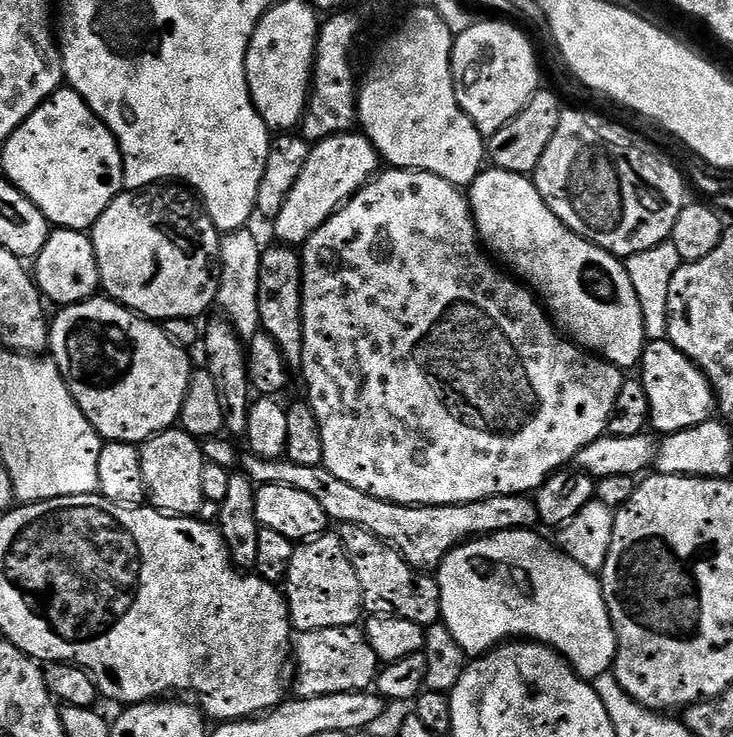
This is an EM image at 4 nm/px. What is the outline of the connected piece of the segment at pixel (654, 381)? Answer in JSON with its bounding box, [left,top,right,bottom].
[638,338,716,436]

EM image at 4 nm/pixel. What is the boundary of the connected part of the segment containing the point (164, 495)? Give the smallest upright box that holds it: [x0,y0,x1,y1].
[139,430,206,518]

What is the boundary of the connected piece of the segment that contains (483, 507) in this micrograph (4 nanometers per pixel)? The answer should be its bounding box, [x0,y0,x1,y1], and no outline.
[246,455,538,574]

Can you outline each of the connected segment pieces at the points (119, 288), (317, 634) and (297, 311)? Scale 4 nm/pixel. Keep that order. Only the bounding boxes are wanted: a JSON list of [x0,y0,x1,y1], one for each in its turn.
[[90,186,221,322],[294,626,382,699],[258,243,302,370]]

